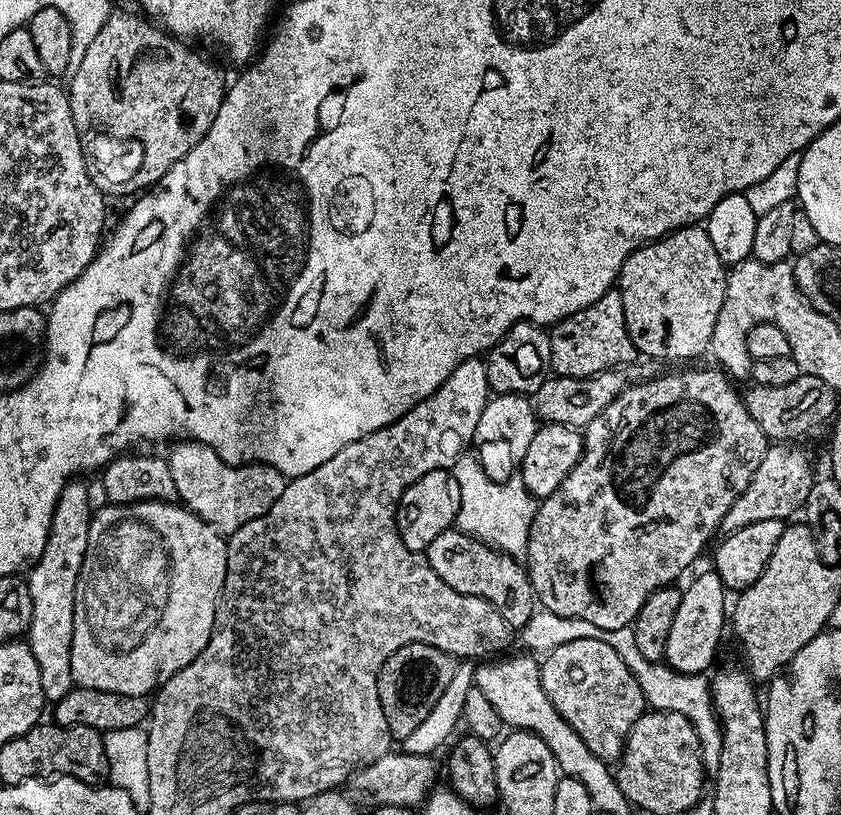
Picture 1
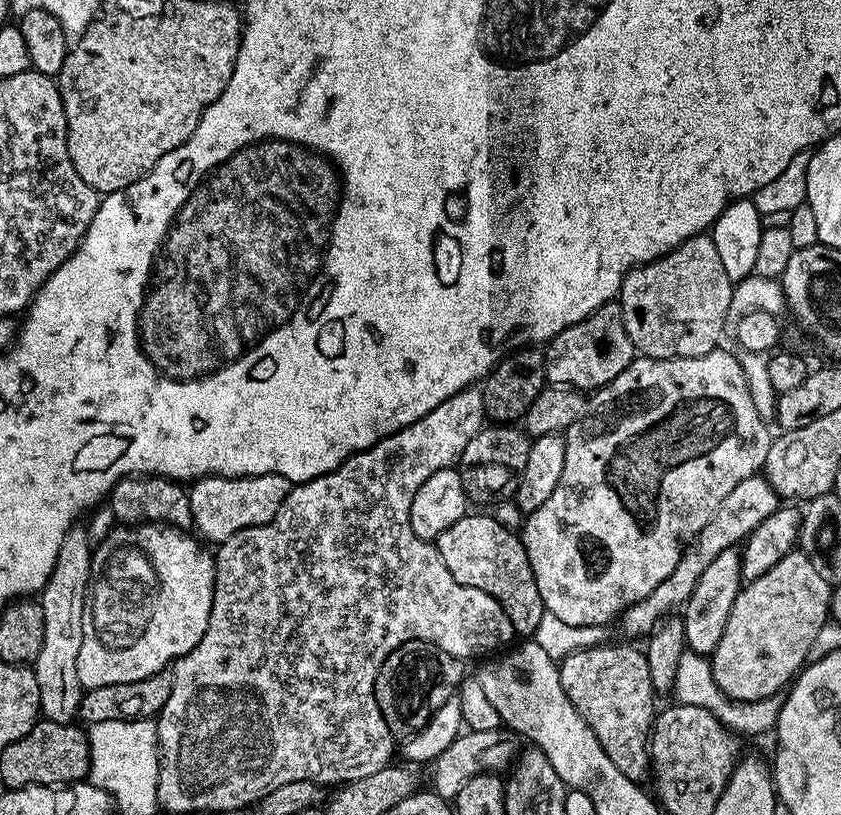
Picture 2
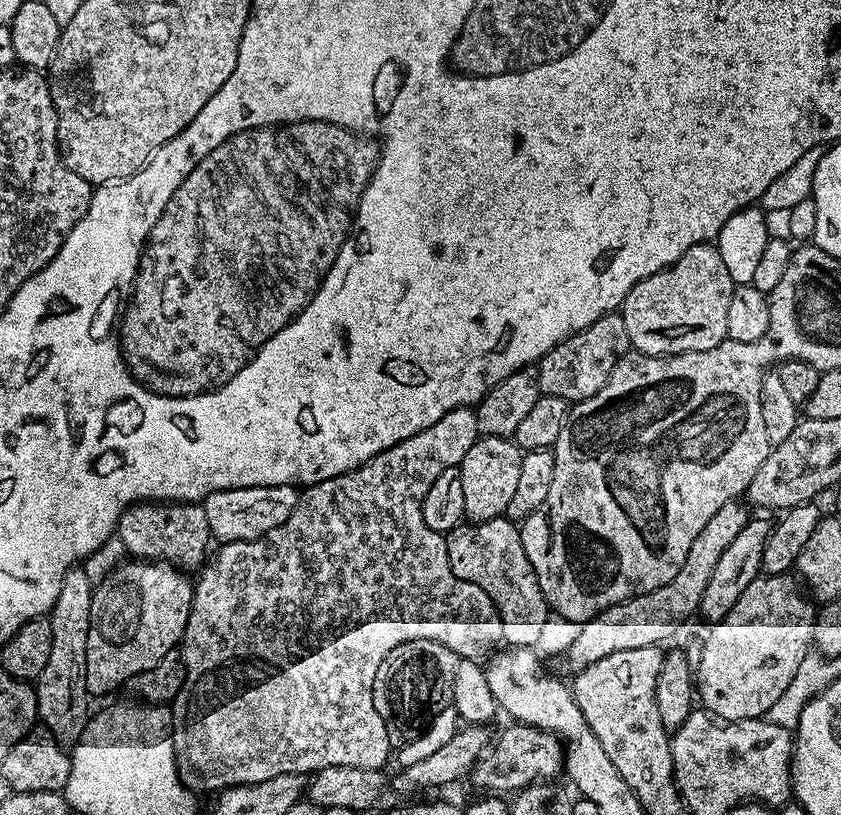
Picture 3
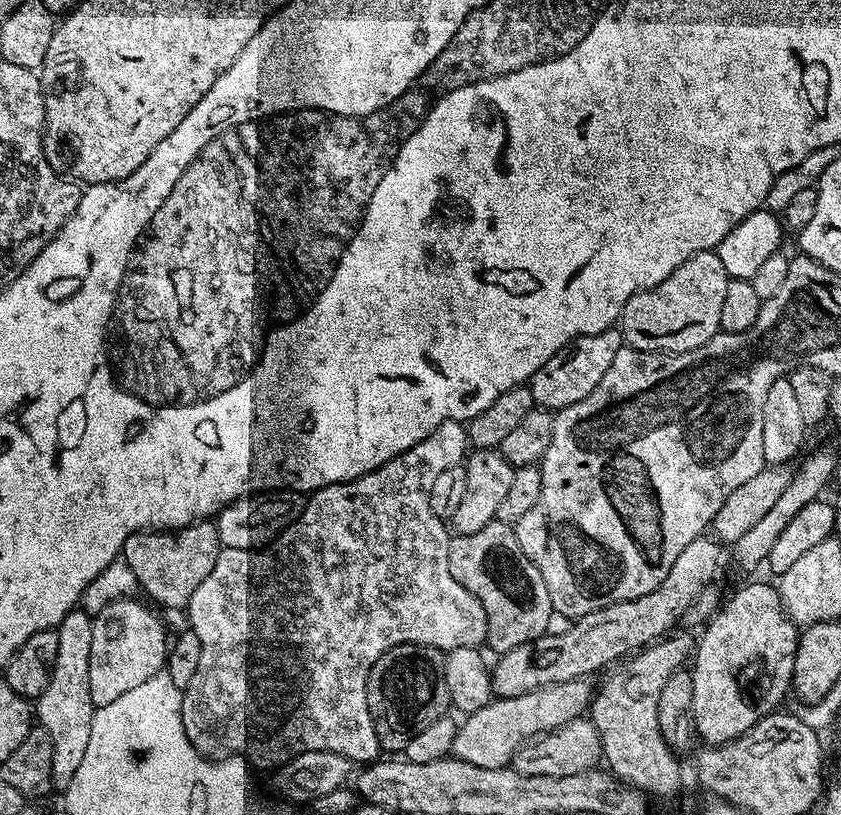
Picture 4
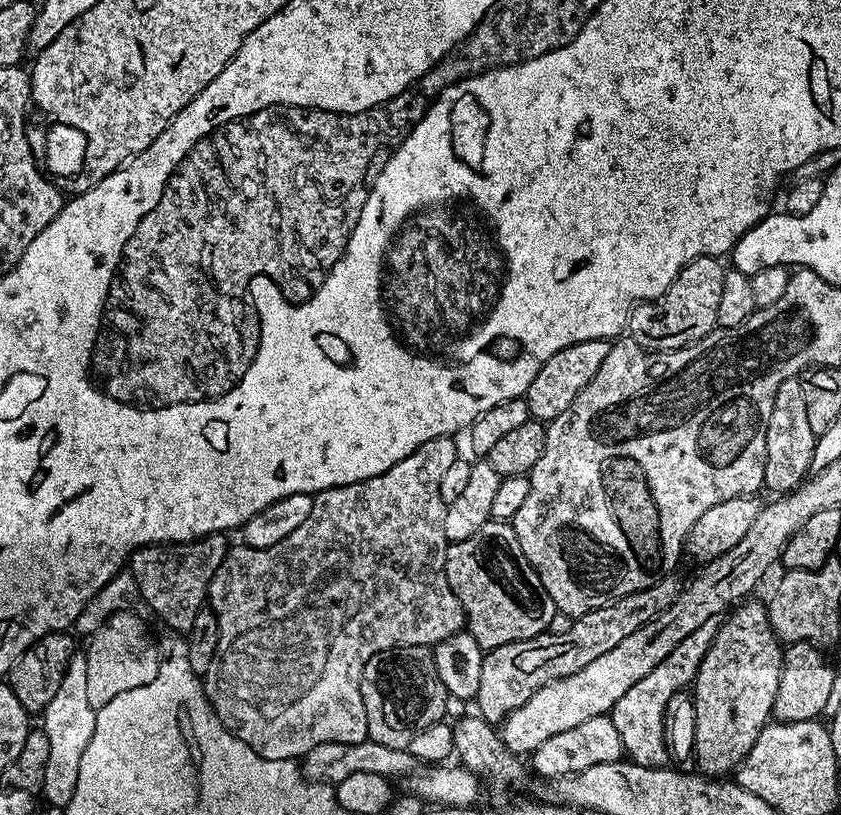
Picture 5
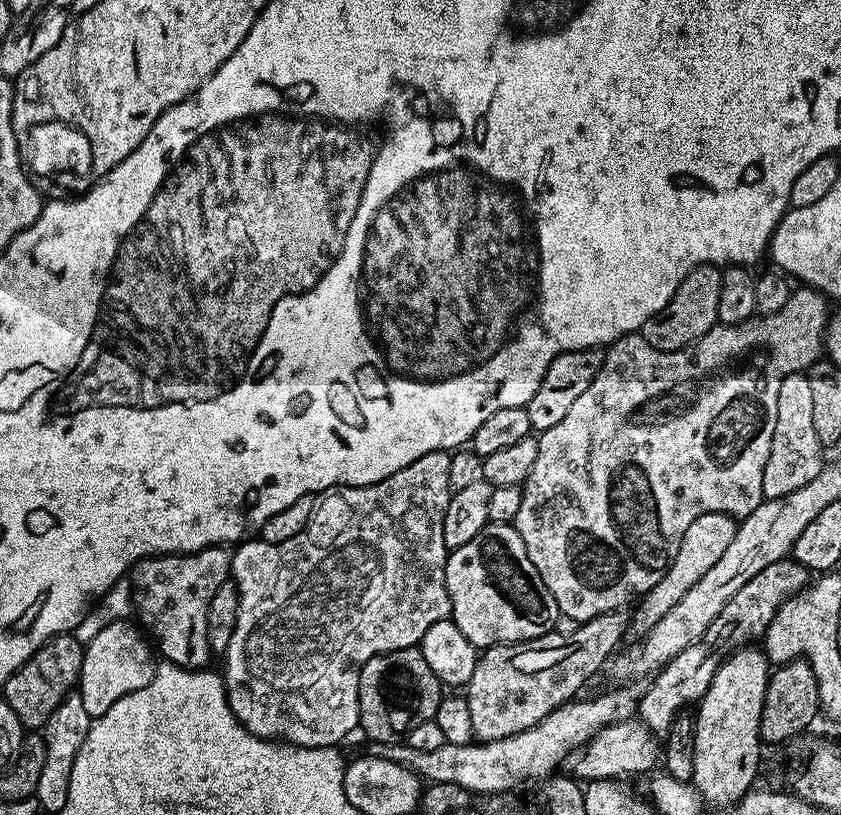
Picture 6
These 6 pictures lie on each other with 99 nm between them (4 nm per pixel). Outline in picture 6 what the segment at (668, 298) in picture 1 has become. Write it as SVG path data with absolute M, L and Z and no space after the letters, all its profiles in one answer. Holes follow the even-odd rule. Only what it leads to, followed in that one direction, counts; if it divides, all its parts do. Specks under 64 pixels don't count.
M698 264L689 267L684 281L678 286L674 298L664 309L646 321L642 335L654 350L673 352L685 348L698 338L702 338L718 321L718 293L722 290L721 269L715 264Z

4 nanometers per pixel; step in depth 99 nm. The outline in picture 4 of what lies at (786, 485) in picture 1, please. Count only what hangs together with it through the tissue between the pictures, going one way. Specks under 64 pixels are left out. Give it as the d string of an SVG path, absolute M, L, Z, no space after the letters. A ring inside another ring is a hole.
M705 534L694 538L694 542L690 542L690 546L685 546L682 554L678 554L678 562L674 562L670 574L666 574L664 581L654 590L650 590L650 594L642 594L642 598L634 598L626 602L611 604L602 610L594 610L590 614L579 617L573 623L572 628L566 631L566 634L557 636L545 634L528 644L503 653L497 659L500 661L497 664L493 663L490 668L493 693L497 697L521 696L527 692L533 692L535 688L545 688L551 684L588 678L591 677L591 672L604 667L607 669L623 661L629 654L635 654L647 648L649 644L654 644L657 640L669 635L675 629L672 627L679 622L680 616L681 620L687 617L697 598L702 595L705 588L713 583L712 579L715 578L716 571L720 568L720 551L722 551L721 545L711 535Z

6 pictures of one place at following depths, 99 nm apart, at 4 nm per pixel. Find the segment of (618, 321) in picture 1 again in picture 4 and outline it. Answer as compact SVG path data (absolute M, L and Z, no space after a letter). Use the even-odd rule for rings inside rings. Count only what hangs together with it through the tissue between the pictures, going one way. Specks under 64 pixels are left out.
M613 326L602 330L598 334L589 336L576 336L546 366L538 366L538 370L532 375L526 387L534 394L534 402L537 408L547 408L549 410L559 410L566 406L574 406L574 402L582 402L598 382L602 382L602 377L606 375L606 370L614 363L614 357L618 355L618 350L625 347L624 335L620 333L619 327Z

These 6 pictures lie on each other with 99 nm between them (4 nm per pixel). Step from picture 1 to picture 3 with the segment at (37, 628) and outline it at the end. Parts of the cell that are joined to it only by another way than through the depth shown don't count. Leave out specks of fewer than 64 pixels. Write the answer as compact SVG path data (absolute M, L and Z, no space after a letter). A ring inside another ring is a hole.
M74 566L66 574L62 590L58 590L58 602L54 602L47 617L50 630L54 630L50 659L46 661L46 670L42 670L39 680L34 684L39 723L50 729L65 746L75 745L79 741L90 719L90 693L86 686L86 638L90 638L94 580L82 569Z

